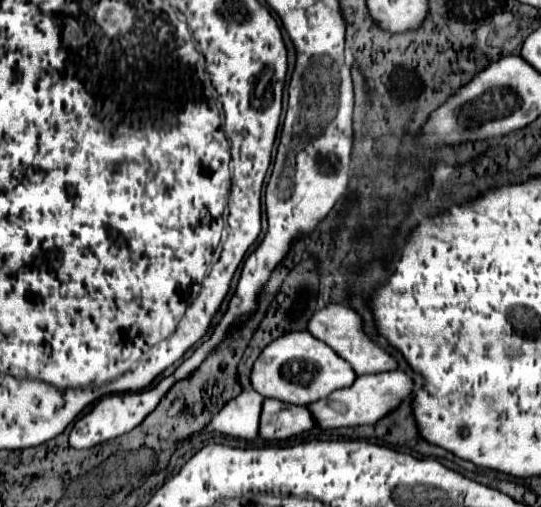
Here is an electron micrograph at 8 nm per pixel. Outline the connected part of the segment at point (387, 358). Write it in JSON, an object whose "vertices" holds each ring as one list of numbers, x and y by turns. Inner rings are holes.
{"vertices":[[325,304,317,310,313,310,309,320,307,320,307,330,315,338,319,338,327,346,331,346,337,352,337,356,343,356,343,360,349,360,349,364,351,364,351,368,357,376,361,376,361,374,379,374,379,372,387,372,387,370,397,368,397,360,391,356,389,348,379,346,375,338,361,332,359,316,345,304]]}

